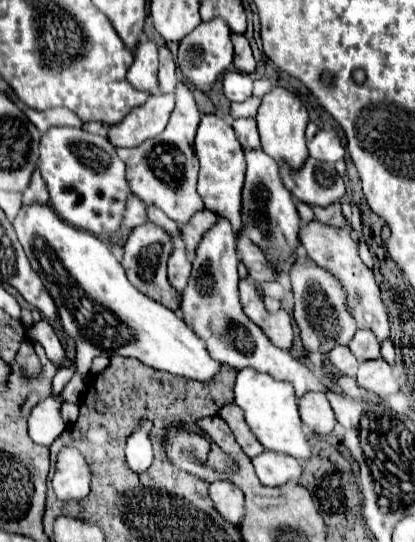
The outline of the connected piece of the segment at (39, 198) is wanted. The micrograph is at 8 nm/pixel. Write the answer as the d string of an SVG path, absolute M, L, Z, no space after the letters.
M36 170L32 176L32 182L28 186L28 190L22 196L22 204L48 204L48 190L44 180L40 178L40 172Z

